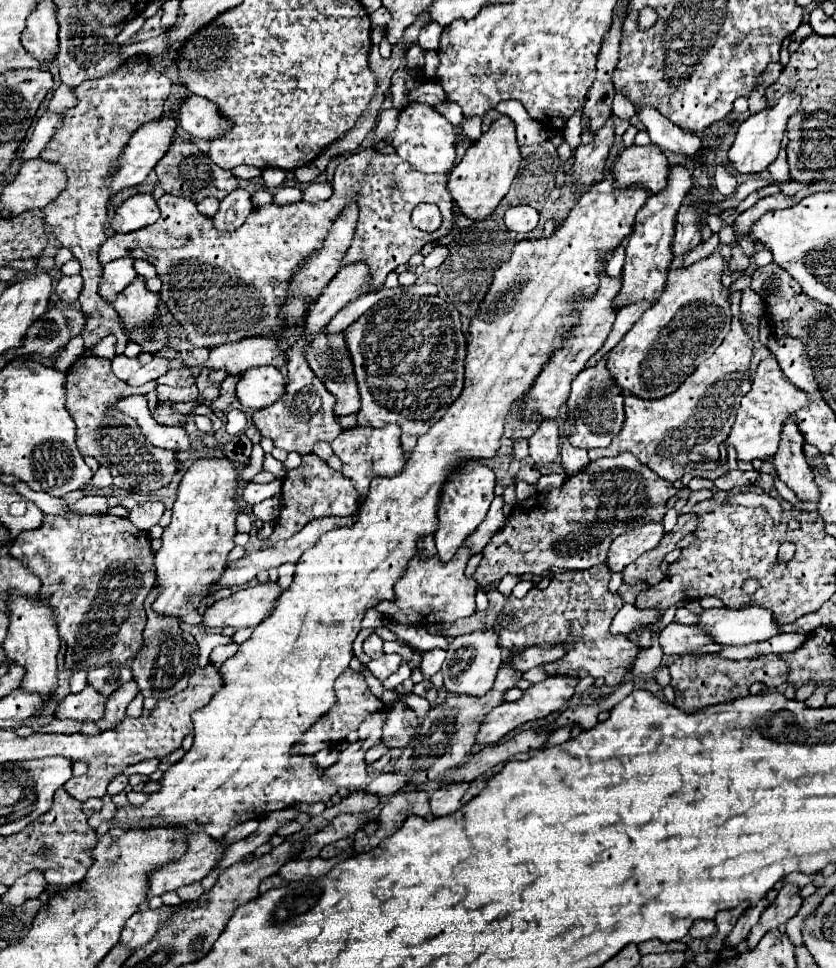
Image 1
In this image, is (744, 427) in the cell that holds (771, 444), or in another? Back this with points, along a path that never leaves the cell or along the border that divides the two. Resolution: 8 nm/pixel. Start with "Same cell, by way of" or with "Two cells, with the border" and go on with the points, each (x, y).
Same cell, by way of (764, 429)

